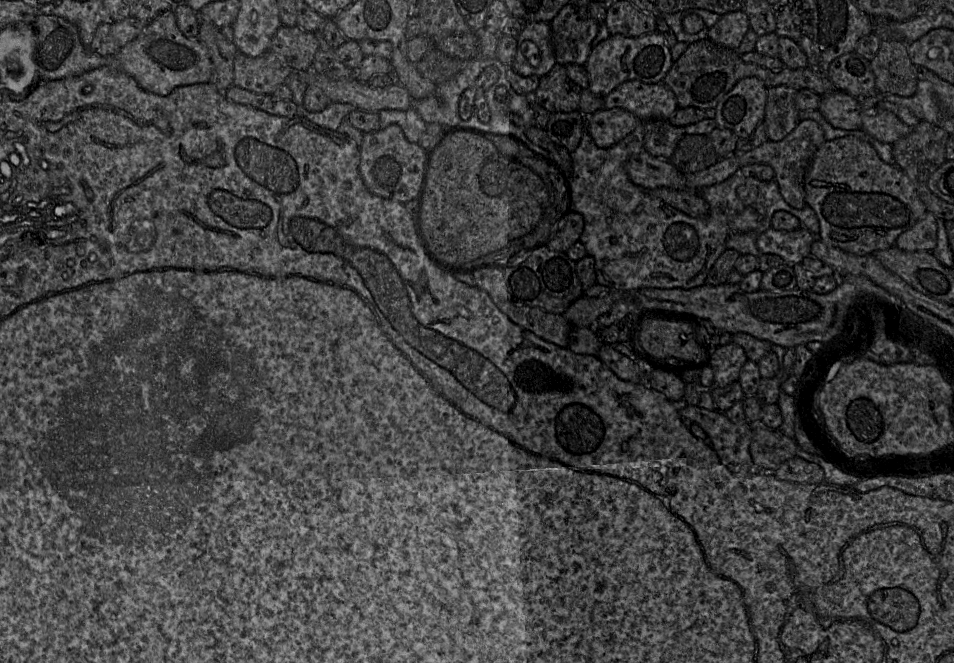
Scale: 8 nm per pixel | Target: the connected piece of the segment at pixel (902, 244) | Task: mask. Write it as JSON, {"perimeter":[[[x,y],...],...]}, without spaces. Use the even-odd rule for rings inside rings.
{"perimeter":[[[927,211],[920,221],[897,238],[894,246],[909,252],[932,252],[937,245],[937,231],[937,218]]]}

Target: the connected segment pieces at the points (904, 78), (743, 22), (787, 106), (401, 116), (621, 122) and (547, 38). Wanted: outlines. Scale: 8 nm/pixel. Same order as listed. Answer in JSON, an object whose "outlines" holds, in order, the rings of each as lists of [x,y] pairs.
{"outlines":[[[[883,40],[881,41],[879,50],[873,60],[870,61],[871,68],[875,76],[875,89],[876,93],[879,95],[883,94],[893,94],[902,97],[911,97],[917,91],[917,67],[922,66],[915,66],[913,62],[910,60],[908,55],[908,44],[903,42],[902,40]]],[[[738,10],[720,15],[718,22],[709,28],[707,37],[720,46],[736,50],[749,29],[748,16]]],[[[788,86],[767,88],[765,124],[768,140],[780,141],[799,123],[799,111],[795,106],[796,89]]],[[[413,108],[408,110],[382,110],[378,114],[381,129],[397,125],[402,129],[405,138],[410,143],[419,144],[428,125]]],[[[622,108],[602,109],[586,117],[587,130],[599,148],[608,148],[624,139],[642,121]]],[[[527,20],[524,30],[516,39],[517,55],[511,68],[518,74],[542,77],[556,65],[549,23]]]]}

